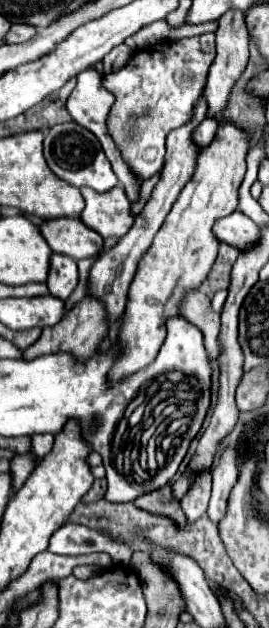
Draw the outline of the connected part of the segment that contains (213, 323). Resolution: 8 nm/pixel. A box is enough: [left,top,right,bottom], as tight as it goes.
[179,289,221,359]

